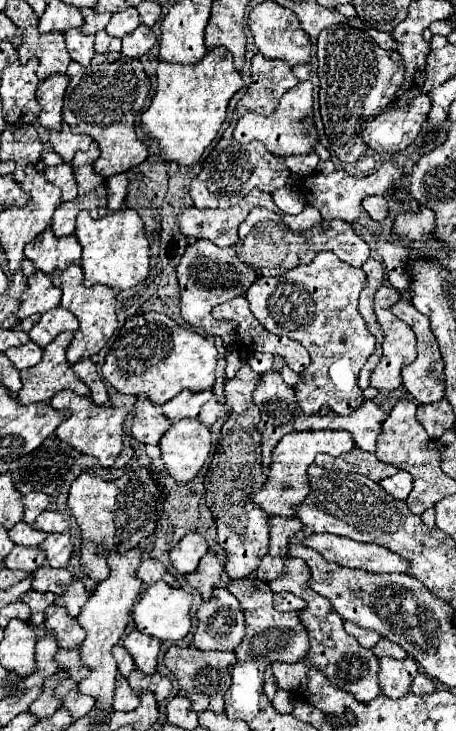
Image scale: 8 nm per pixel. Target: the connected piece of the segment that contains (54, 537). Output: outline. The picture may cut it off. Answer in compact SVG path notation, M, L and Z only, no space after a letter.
M51 533L39 549L45 551L51 567L67 567L73 553L73 537L71 533Z

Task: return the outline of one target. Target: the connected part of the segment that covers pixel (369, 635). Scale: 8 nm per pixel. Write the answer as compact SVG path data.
M345 621L345 631L349 633L349 635L353 635L363 647L375 647L375 643L381 639L381 635L379 633L375 633L375 631L369 631L369 629L363 629L363 627L359 627L357 623L351 623L351 621Z

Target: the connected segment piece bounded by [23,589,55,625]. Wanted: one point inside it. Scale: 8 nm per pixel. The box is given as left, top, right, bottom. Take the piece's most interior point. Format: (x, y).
(38, 602)

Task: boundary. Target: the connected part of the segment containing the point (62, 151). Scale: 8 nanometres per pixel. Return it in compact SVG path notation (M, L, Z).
M63 123L59 131L51 131L49 141L51 141L53 149L65 159L65 163L69 163L73 159L75 151L87 151L93 139L89 135L75 135L75 133L71 133L67 123Z

